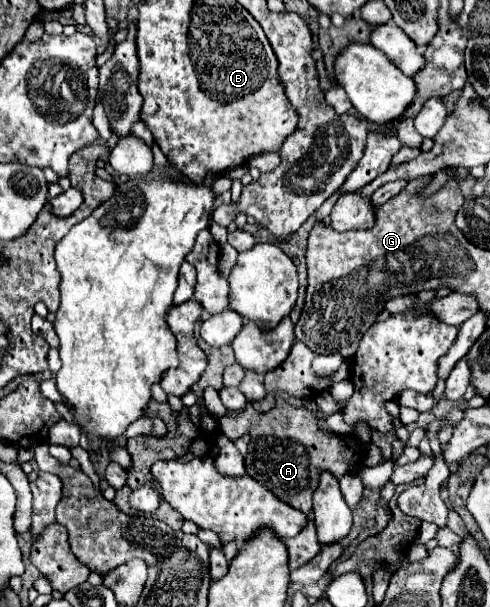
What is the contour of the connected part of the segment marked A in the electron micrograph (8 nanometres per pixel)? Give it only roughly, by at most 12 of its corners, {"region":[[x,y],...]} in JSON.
{"region":[[282,398],[224,414],[250,432],[246,474],[304,514],[322,470],[358,472],[364,446],[322,434]]}

